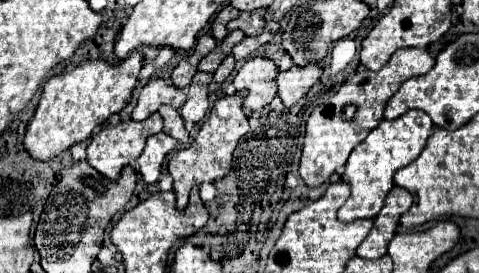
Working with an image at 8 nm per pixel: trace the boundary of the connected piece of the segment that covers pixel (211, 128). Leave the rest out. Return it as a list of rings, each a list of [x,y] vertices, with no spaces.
[[[236,93],[236,95],[226,95],[218,99],[214,107],[210,109],[208,119],[200,127],[198,137],[190,143],[190,147],[172,153],[168,161],[168,171],[174,179],[174,193],[176,193],[178,209],[184,209],[188,205],[188,193],[194,185],[222,179],[230,171],[234,147],[246,133],[248,133],[248,117],[242,113],[242,95]]]

